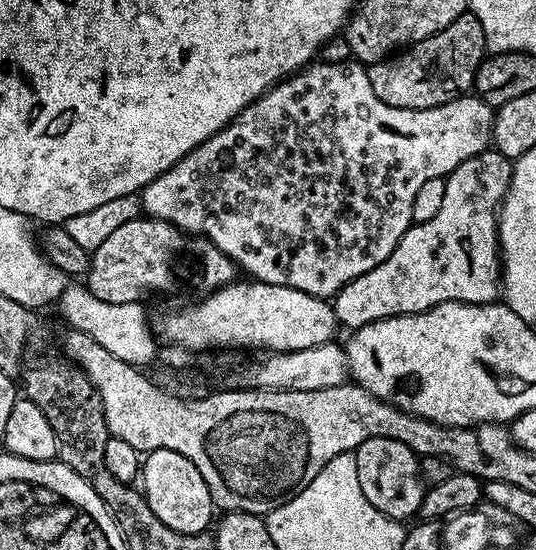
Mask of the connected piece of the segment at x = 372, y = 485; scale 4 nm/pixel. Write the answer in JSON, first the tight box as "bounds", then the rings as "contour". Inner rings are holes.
{"bounds":[352,436,428,519],"contour":[[[384,436],[364,440],[364,444],[352,453],[356,460],[356,476],[360,476],[360,488],[364,488],[368,504],[389,518],[413,519],[428,489],[419,474],[419,455],[414,454],[406,444],[400,444],[400,440],[388,440]]]}

